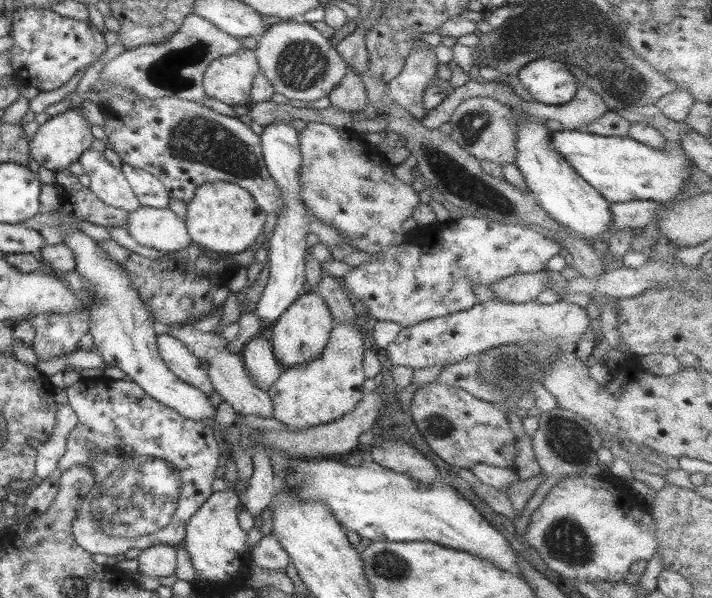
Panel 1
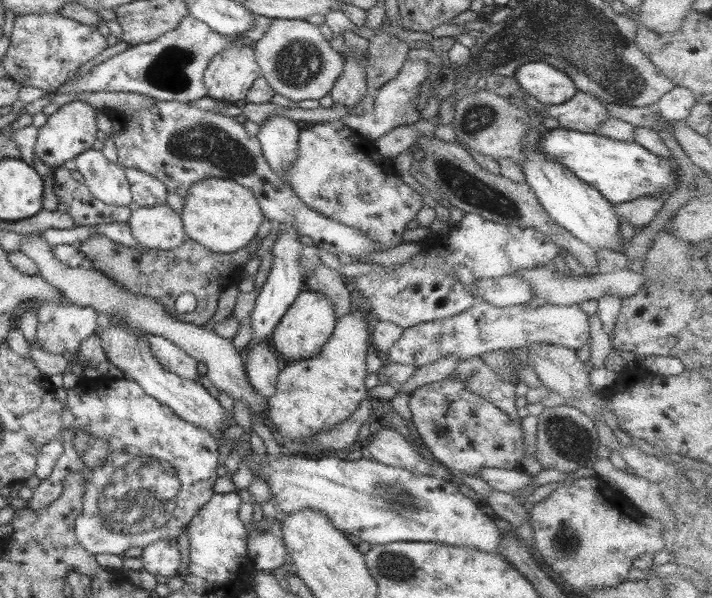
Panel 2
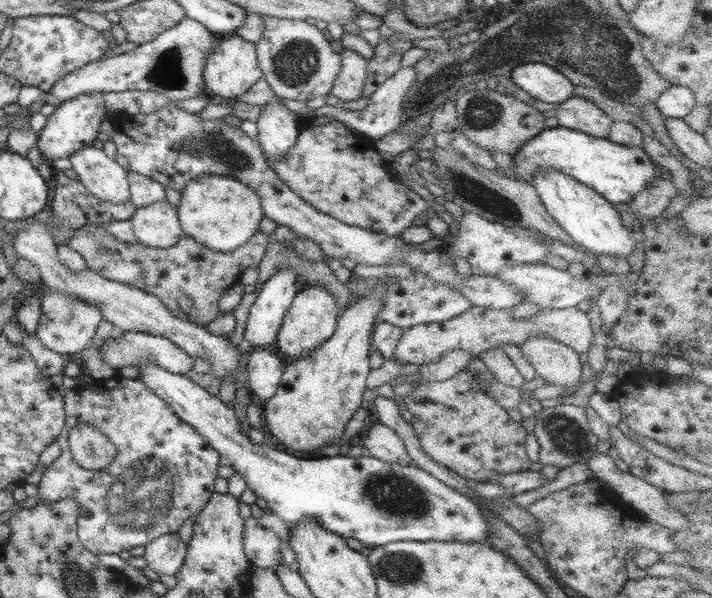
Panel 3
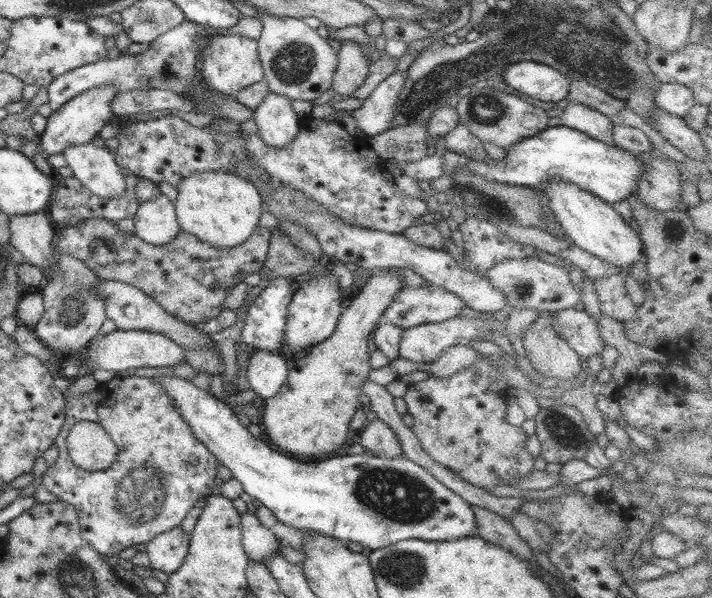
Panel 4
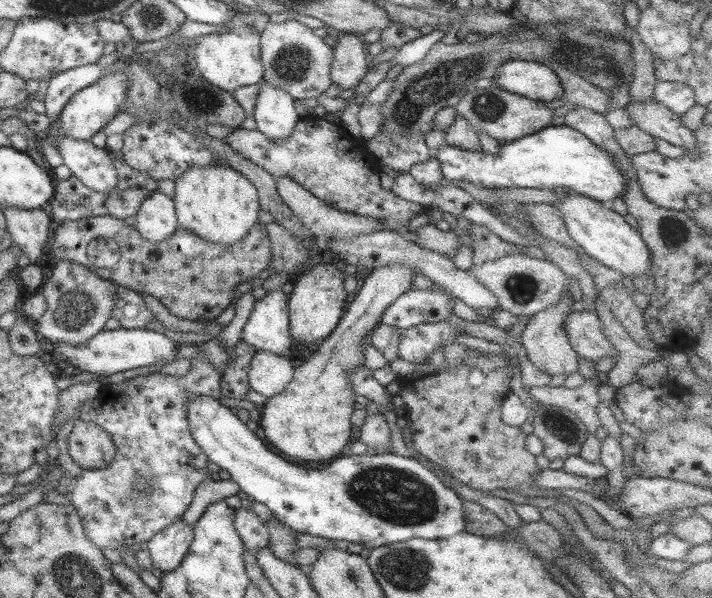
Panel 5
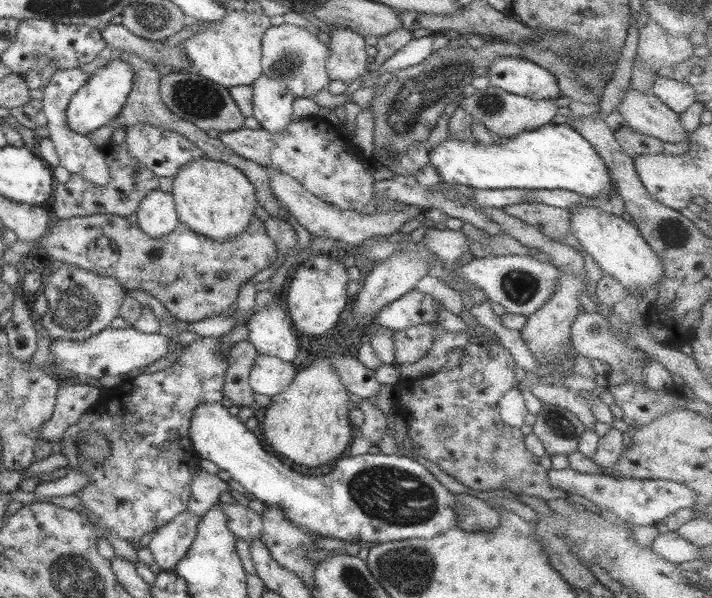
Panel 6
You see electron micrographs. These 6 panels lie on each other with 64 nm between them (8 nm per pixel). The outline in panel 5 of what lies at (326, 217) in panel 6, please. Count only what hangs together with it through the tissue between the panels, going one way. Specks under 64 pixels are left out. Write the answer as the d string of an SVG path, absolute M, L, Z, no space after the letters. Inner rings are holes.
M275 178L276 189L278 195L282 197L282 201L291 208L294 217L298 218L303 224L314 233L317 239L322 240L326 238L354 237L354 235L366 235L380 229L386 229L383 221L376 221L361 215L356 215L348 212L341 212L337 208L332 208L330 204L326 204L323 200L316 198L310 194L306 188L302 188L300 184L294 182L292 178Z

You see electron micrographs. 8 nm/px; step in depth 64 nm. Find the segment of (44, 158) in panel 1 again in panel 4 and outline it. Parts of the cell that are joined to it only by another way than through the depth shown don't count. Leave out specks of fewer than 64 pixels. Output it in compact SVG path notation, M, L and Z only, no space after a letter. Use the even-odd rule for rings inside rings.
M97 87L86 92L82 91L72 100L66 101L58 110L52 112L47 118L47 125L39 134L40 151L48 156L49 154L62 154L70 144L86 144L99 136L102 126L109 124L114 118L112 112L112 99L120 91L112 87Z

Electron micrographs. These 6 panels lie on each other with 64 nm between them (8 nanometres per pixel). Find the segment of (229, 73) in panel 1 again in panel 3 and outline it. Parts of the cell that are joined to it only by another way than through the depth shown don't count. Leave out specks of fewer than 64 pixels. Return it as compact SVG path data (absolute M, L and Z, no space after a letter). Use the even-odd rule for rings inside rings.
M237 34L223 37L220 39L220 44L206 58L203 78L205 89L210 94L217 94L222 98L237 98L246 94L258 80L263 79L263 73L257 61L256 44L246 41Z

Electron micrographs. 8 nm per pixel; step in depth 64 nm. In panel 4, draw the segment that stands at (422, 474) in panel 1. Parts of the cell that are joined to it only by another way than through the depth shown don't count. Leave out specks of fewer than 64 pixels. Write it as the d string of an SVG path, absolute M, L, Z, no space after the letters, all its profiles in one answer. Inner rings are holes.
M376 418L360 431L361 446L376 457L398 459L404 457L395 433L382 420Z

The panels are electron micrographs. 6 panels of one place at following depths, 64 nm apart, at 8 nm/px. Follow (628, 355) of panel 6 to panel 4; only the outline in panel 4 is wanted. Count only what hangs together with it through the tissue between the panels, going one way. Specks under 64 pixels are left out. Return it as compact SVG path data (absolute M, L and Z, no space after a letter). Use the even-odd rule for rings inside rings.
M572 307L556 311L552 326L554 332L584 359L596 353L601 354L607 344L600 334L599 322L584 310Z

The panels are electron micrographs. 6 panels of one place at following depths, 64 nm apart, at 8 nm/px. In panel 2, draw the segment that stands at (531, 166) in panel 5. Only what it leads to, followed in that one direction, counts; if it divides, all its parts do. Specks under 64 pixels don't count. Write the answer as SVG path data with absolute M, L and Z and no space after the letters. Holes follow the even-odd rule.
M556 128L545 130L540 136L538 149L556 161L562 163L564 167L572 171L580 180L593 186L606 200L613 205L636 200L640 196L656 196L656 194L671 193L676 188L676 171L670 167L670 161L662 157L653 155L646 148L632 141L620 141L600 136L599 134L578 132L568 129Z

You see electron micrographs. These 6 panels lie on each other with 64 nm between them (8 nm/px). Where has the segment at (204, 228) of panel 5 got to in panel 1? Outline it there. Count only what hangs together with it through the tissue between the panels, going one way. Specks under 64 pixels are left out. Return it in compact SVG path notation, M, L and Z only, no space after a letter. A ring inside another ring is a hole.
M208 182L208 184L202 184L200 188L196 188L192 200L187 204L187 208L185 224L188 233L190 233L190 238L193 242L202 245L213 254L230 255L244 252L244 250L254 244L256 236L262 232L263 227L266 227L267 213L258 206L258 203L248 190L244 190L244 188L237 184L230 184L228 182Z

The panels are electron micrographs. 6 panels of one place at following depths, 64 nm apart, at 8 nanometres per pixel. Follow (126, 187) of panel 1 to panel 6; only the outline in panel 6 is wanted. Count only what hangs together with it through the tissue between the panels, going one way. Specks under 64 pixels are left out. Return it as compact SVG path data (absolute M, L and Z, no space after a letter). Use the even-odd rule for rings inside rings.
M79 67L57 71L52 76L49 86L44 88L42 109L47 120L46 126L49 130L49 138L54 143L59 157L59 165L64 166L71 174L78 174L78 176L86 178L94 186L106 186L106 182L110 180L110 169L108 169L105 152L95 144L92 144L87 135L74 133L74 130L68 126L68 120L66 120L69 100L74 96L75 92L78 92L82 88L83 84L89 80L92 74L94 72L87 74Z

